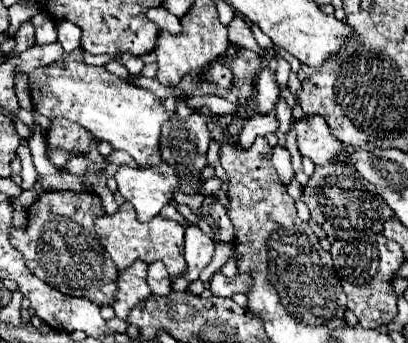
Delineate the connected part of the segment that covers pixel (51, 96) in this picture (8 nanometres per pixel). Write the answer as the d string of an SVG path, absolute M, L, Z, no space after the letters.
M83 48L63 54L45 68L35 68L29 74L29 94L33 108L49 120L67 118L89 130L93 138L109 142L115 150L129 152L137 164L159 164L161 124L175 116L175 102L165 108L167 100L117 78L105 66L87 66L83 62Z

